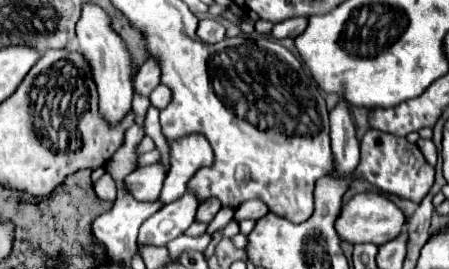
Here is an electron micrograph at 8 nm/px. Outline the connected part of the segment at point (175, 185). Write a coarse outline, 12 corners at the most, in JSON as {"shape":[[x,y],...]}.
{"shape":[[192,133],[170,147],[170,171],[159,199],[180,198],[200,167],[212,165],[204,135]]}

